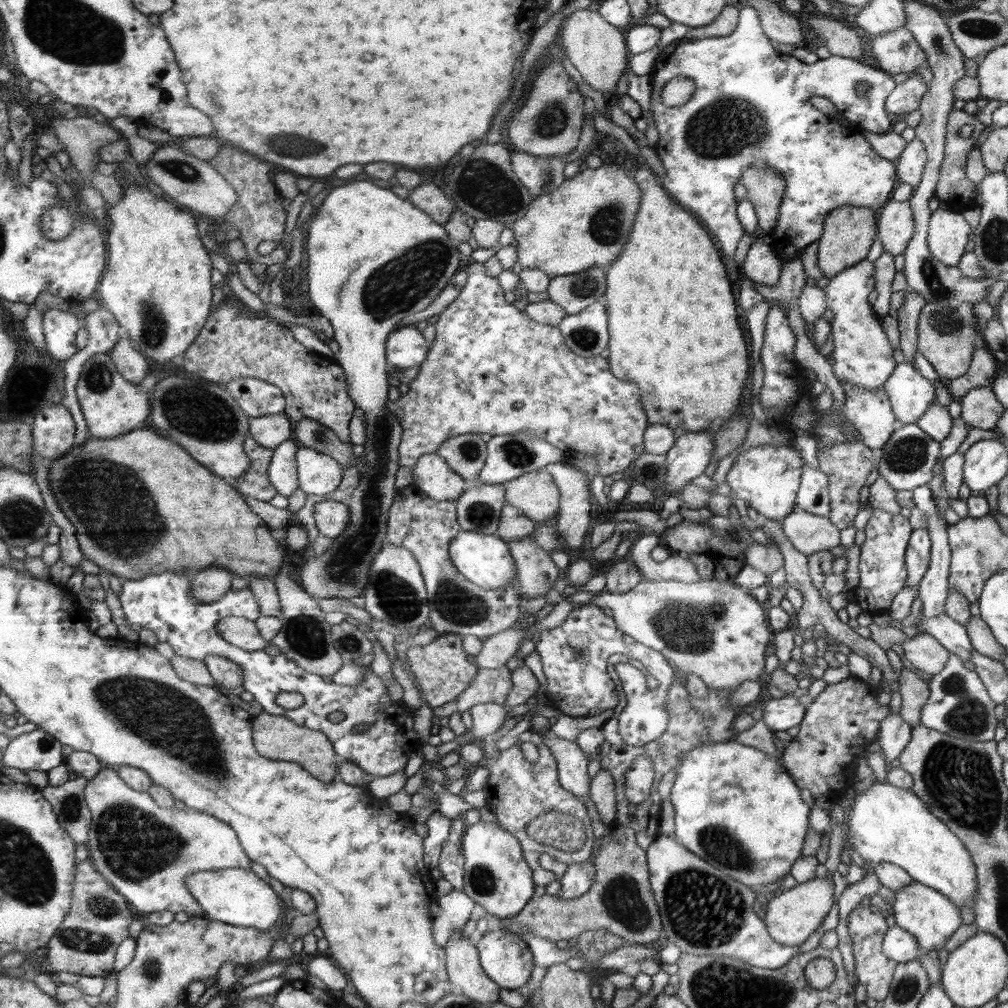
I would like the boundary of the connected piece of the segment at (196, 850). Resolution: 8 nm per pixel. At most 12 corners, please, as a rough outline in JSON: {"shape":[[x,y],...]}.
{"shape":[[105,766],[93,867],[138,912],[205,918],[202,870],[252,868],[237,834]]}

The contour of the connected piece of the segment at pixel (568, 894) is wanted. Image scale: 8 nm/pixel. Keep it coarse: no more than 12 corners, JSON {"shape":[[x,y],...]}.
{"shape":[[592,858],[567,866],[558,897],[588,893],[596,867]]}

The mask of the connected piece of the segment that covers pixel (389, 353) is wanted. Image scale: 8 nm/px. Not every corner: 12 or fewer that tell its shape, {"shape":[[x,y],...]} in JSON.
{"shape":[[398,327],[386,360],[400,370],[420,366],[428,350],[420,330]]}

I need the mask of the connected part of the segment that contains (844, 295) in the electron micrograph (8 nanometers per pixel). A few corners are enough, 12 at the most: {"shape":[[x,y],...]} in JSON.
{"shape":[[864,259],[822,289],[832,372],[868,392],[897,365]]}

